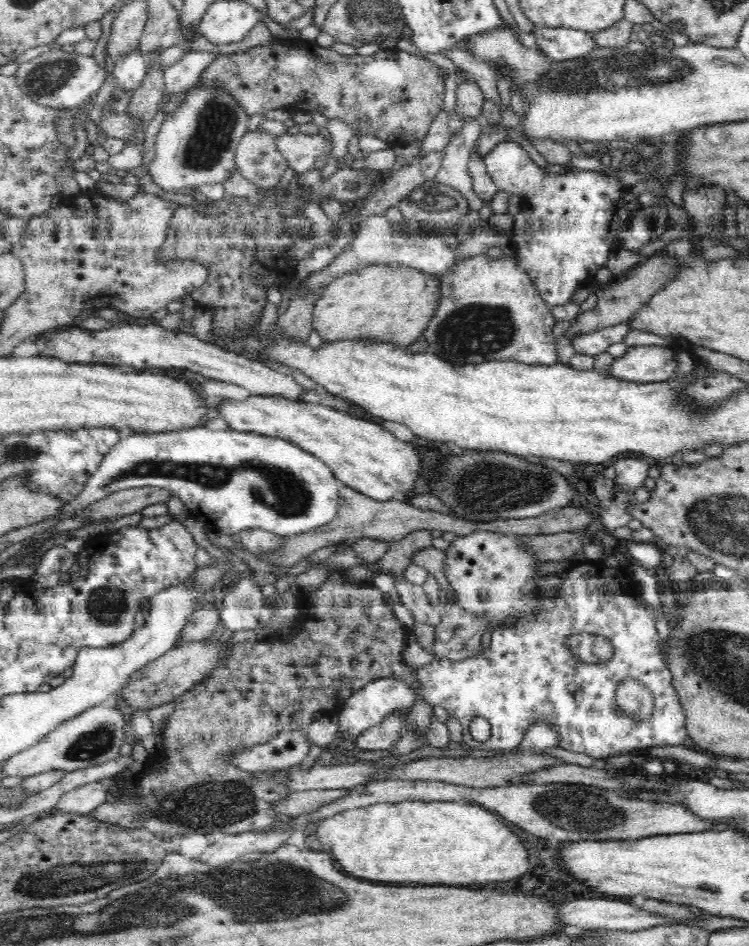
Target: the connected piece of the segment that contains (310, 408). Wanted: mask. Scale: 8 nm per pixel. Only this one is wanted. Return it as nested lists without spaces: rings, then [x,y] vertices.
[[[275,395],[250,396],[248,400],[228,400],[220,404],[220,416],[226,420],[226,424],[232,430],[244,431],[278,437],[299,446],[302,450],[308,451],[316,456],[324,465],[328,466],[335,478],[341,480],[346,487],[350,487],[370,498],[378,501],[393,499],[396,492],[403,492],[405,496],[415,494],[421,487],[421,458],[418,452],[408,441],[398,439],[388,429],[380,428],[380,424],[366,419],[360,419],[351,413],[339,412],[334,408],[286,399]]]

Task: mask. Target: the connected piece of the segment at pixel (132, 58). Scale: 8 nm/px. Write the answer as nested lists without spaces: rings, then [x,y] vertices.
[[[138,45],[132,52],[122,54],[115,61],[113,74],[116,86],[123,88],[122,92],[133,92],[142,86],[146,76],[147,57],[140,52]]]

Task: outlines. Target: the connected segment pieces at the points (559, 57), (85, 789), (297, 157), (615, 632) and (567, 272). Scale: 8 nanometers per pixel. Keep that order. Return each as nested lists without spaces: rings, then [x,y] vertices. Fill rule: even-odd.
[[[539,27],[538,32],[530,33],[529,36],[533,44],[539,46],[552,61],[578,60],[588,56],[596,48],[594,37],[583,30]]]
[[[103,781],[87,782],[63,794],[53,808],[53,812],[72,812],[86,816],[105,802],[107,794],[108,791]]]
[[[285,133],[277,138],[277,151],[286,158],[296,174],[306,172],[314,167],[314,162],[320,156],[331,156],[333,145],[330,138],[324,135],[305,136],[299,133],[290,136]]]
[[[590,561],[575,563],[561,578],[562,582],[555,590],[551,601],[547,602],[547,609],[538,620],[522,620],[510,630],[493,630],[491,643],[476,656],[466,660],[446,660],[437,658],[430,651],[426,651],[416,639],[416,635],[409,629],[408,642],[404,648],[404,664],[418,669],[418,677],[423,683],[422,690],[410,690],[404,681],[396,678],[379,678],[371,680],[359,693],[354,693],[341,706],[337,715],[337,734],[340,738],[355,741],[368,728],[378,726],[384,722],[388,714],[398,708],[410,708],[416,701],[426,700],[434,707],[445,708],[450,716],[455,716],[463,726],[463,741],[467,748],[474,750],[508,750],[517,748],[532,724],[547,724],[558,728],[558,746],[570,752],[587,754],[593,759],[605,759],[610,756],[626,756],[626,752],[636,748],[650,748],[658,746],[678,746],[686,743],[687,715],[680,702],[679,694],[672,685],[672,673],[664,662],[660,653],[658,630],[655,617],[640,604],[636,595],[636,582],[630,571],[612,568],[605,565],[605,561]],[[572,632],[591,632],[610,639],[615,646],[615,656],[602,665],[584,665],[569,652],[562,644],[562,639]],[[626,679],[636,679],[648,687],[654,695],[654,712],[648,720],[632,720],[616,704],[616,687]],[[482,716],[491,725],[490,737],[479,742],[470,735],[470,722],[473,718]]]
[[[508,139],[499,142],[483,159],[488,174],[499,190],[520,195],[527,200],[527,206],[513,216],[510,240],[517,254],[514,260],[528,273],[541,299],[551,307],[568,304],[578,288],[592,281],[596,271],[606,265],[610,251],[620,243],[620,232],[634,215],[642,215],[646,222],[652,218],[652,210],[640,204],[630,192],[631,187],[622,187],[622,183],[610,174],[607,176],[596,171],[578,169],[564,174],[548,174],[532,161],[530,154],[519,143]]]

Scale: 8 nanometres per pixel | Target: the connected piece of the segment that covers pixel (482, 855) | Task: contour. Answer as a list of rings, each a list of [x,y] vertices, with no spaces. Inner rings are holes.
[[[459,801],[377,803],[321,820],[316,837],[321,846],[328,844],[332,860],[345,874],[394,884],[466,886],[512,880],[529,869],[526,848],[500,820],[480,805]]]

